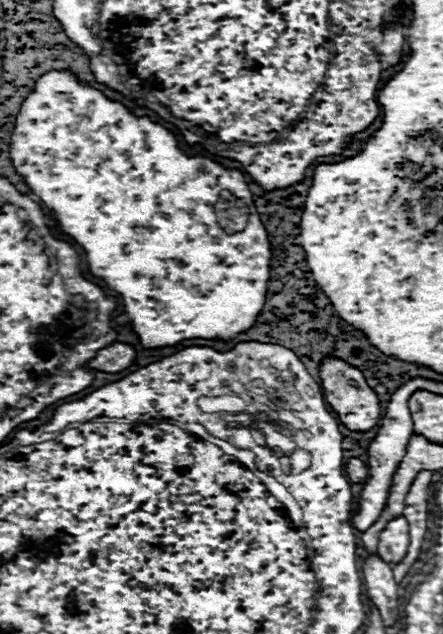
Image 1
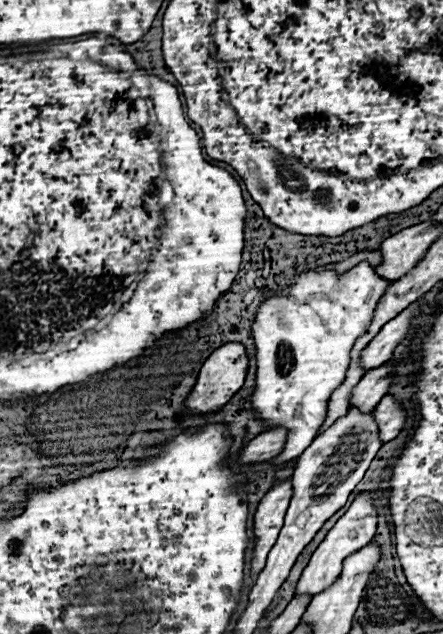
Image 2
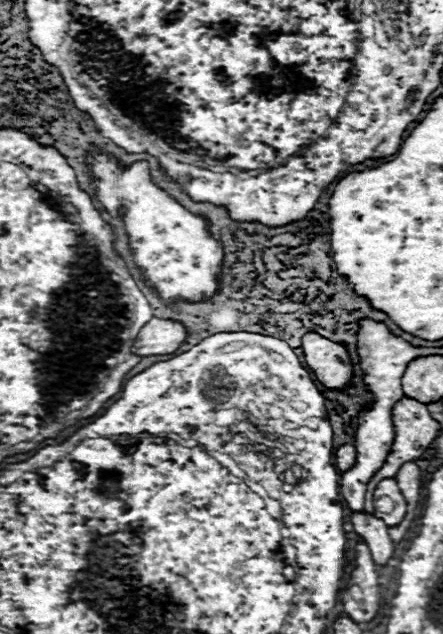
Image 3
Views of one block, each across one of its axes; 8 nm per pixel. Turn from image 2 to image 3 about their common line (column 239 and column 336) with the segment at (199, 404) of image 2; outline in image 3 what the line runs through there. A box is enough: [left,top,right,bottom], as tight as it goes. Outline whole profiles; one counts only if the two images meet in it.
[302,332,352,390]

